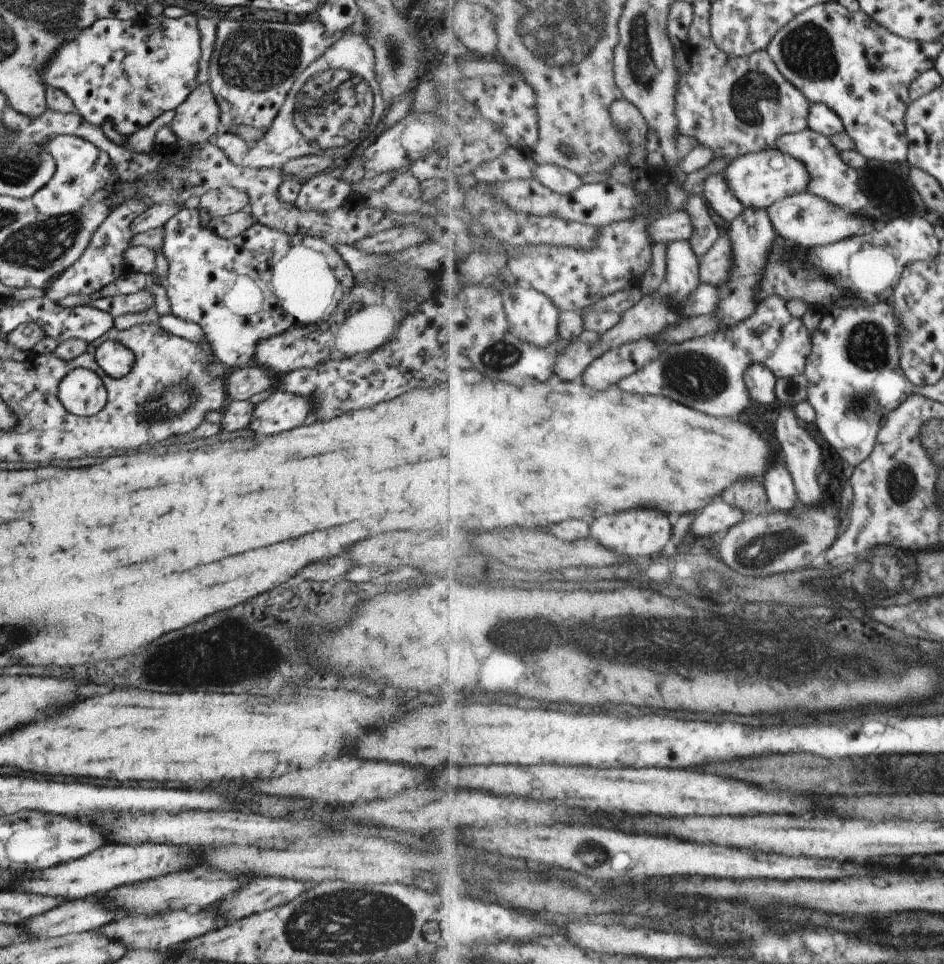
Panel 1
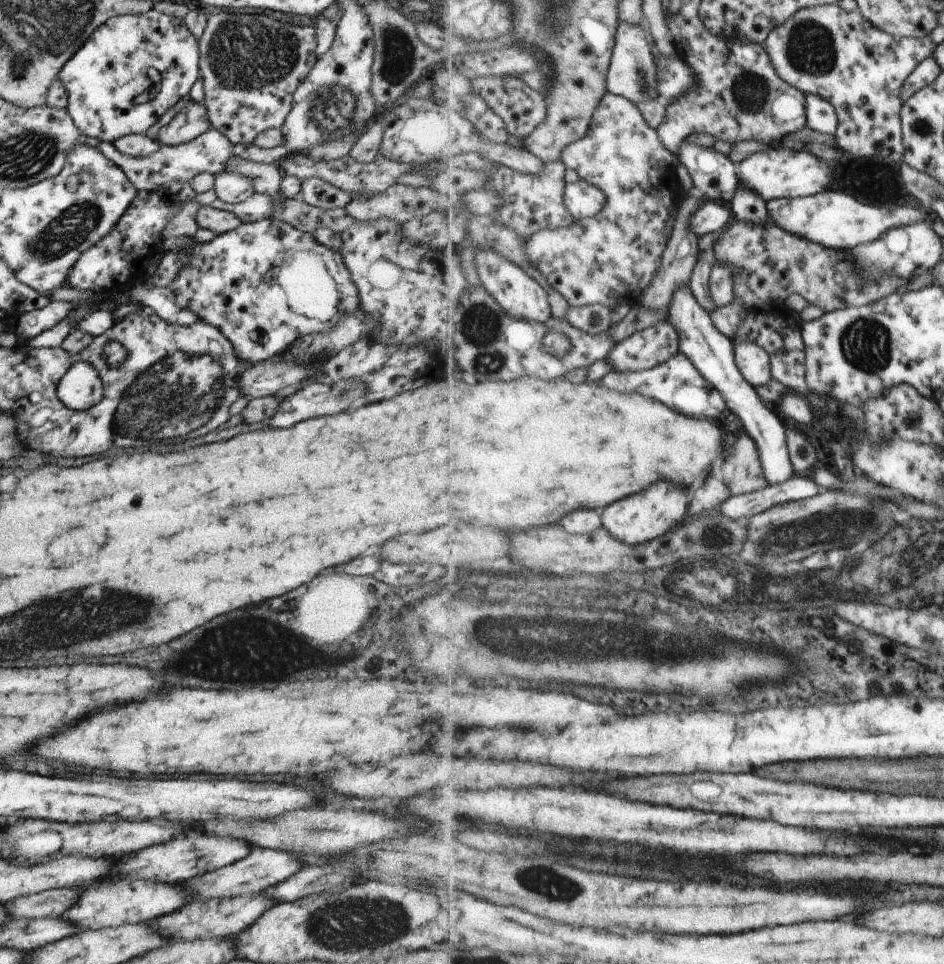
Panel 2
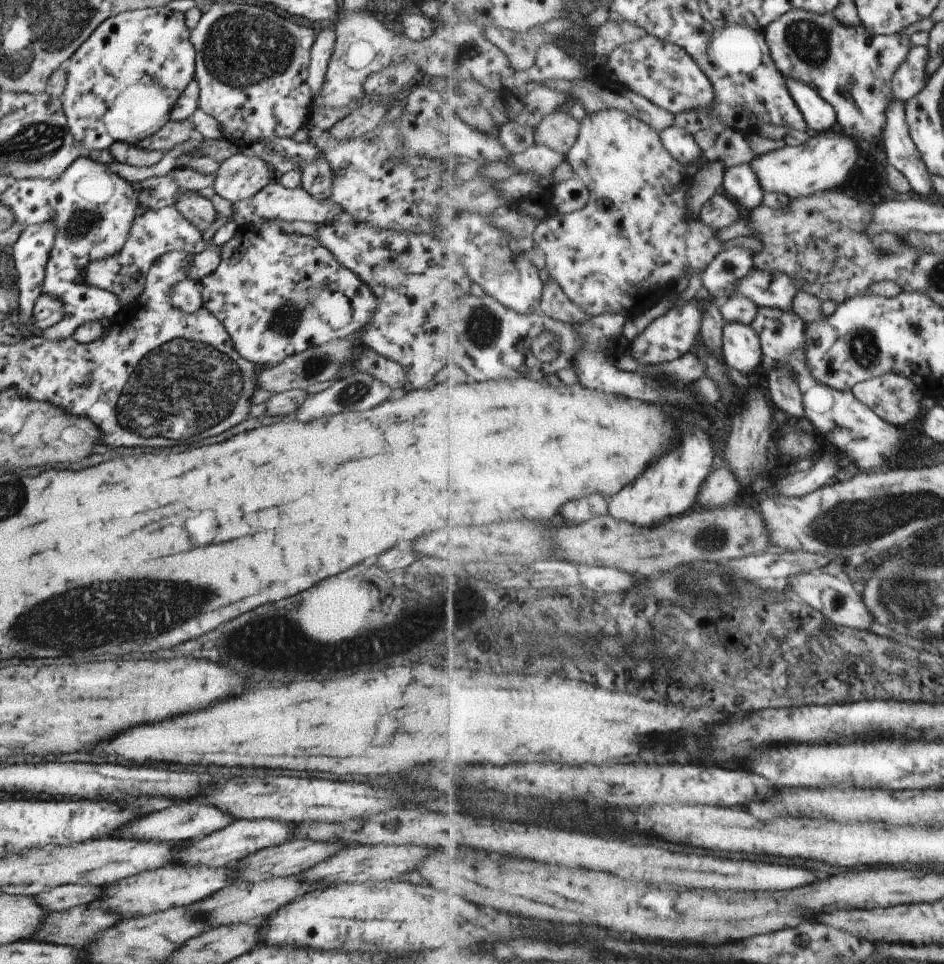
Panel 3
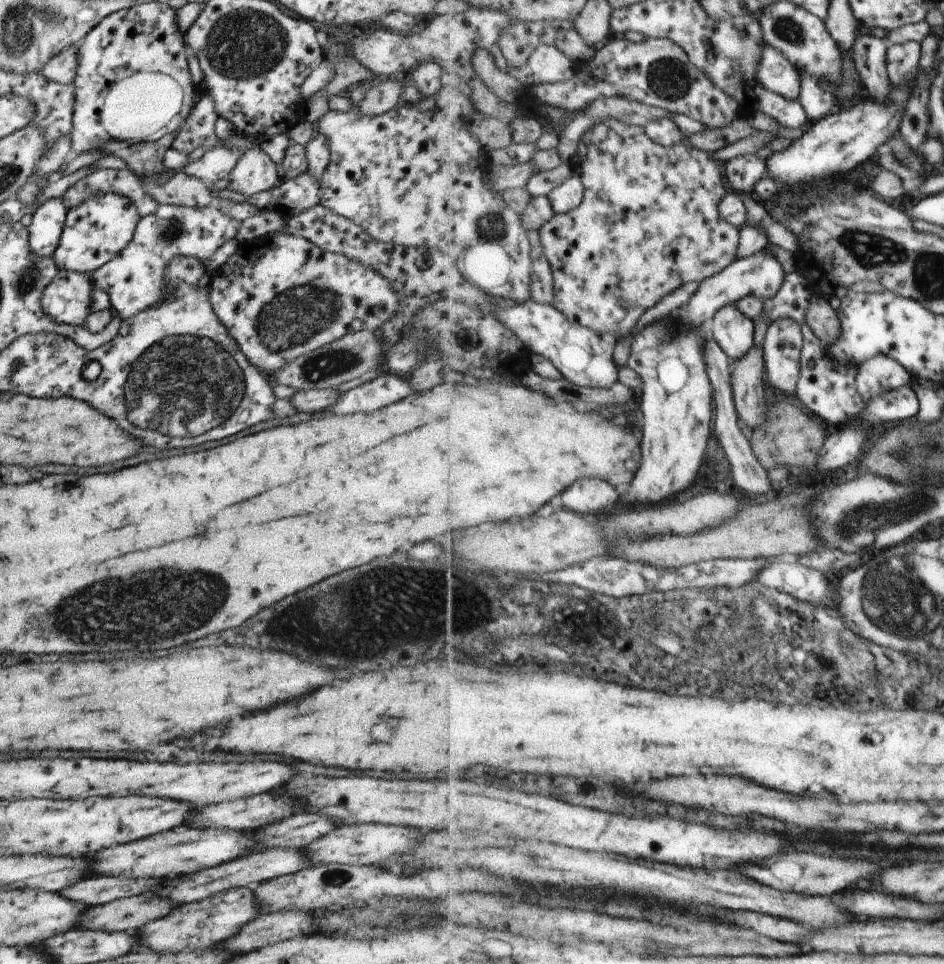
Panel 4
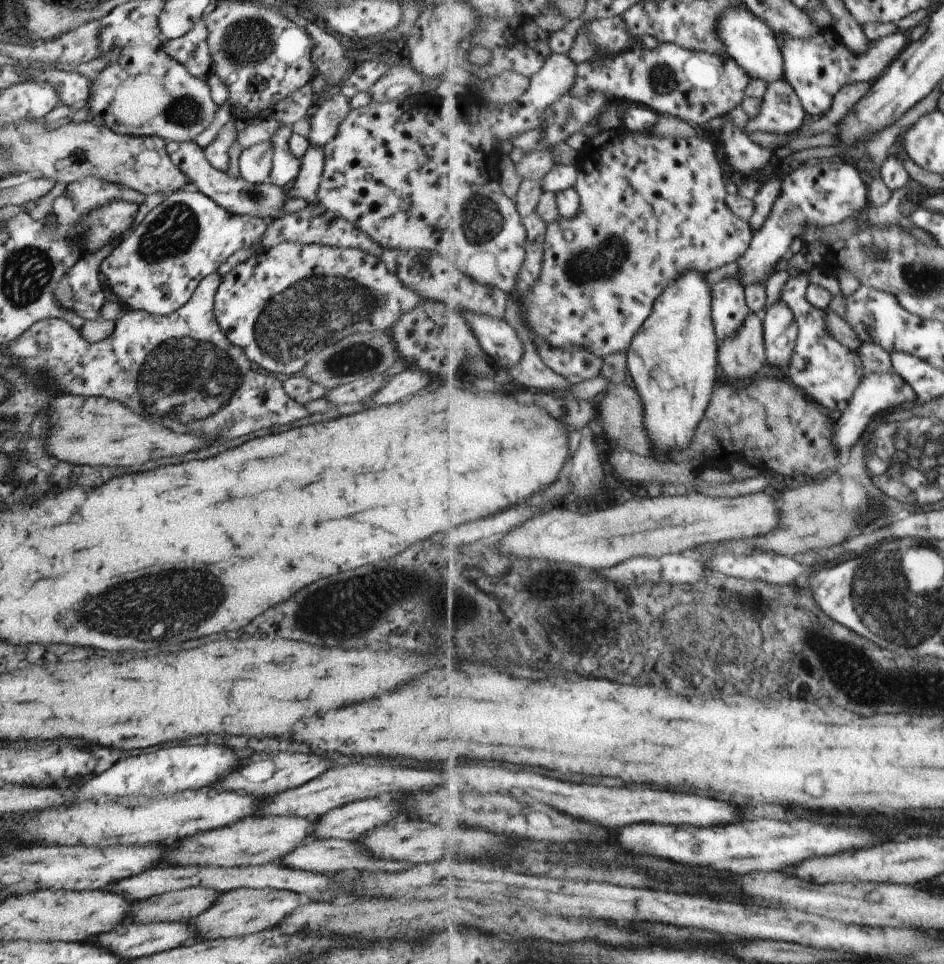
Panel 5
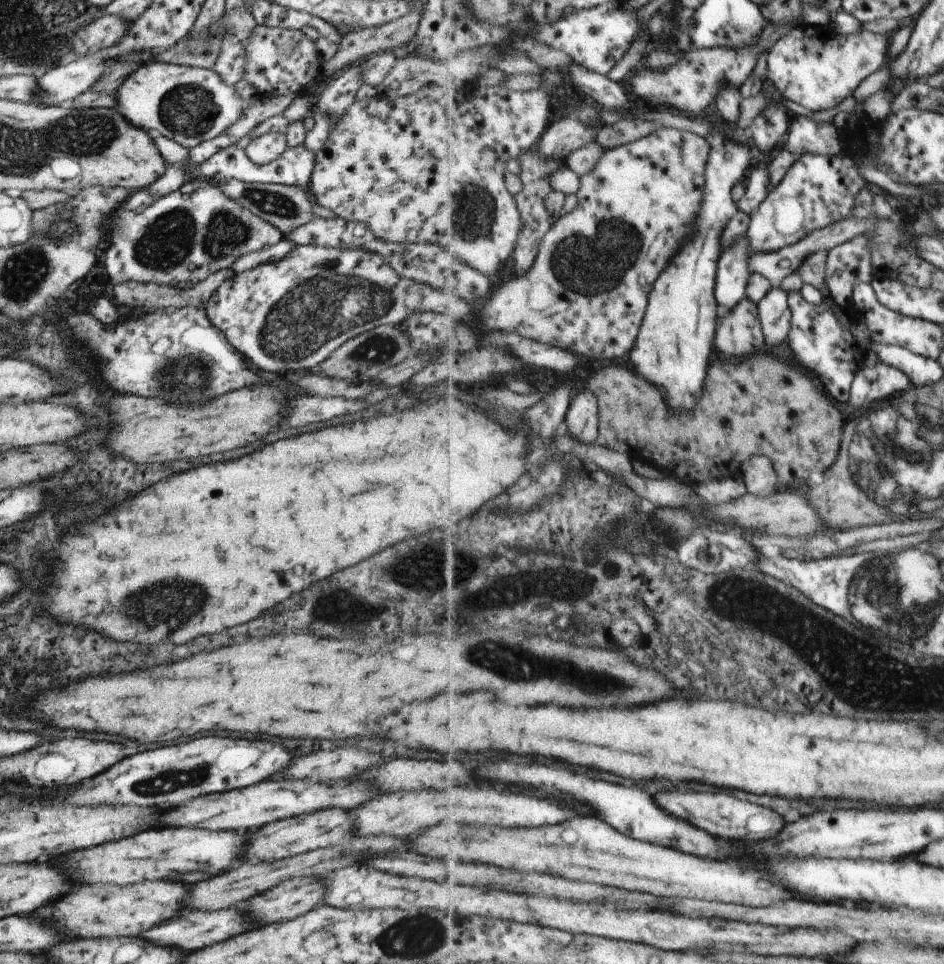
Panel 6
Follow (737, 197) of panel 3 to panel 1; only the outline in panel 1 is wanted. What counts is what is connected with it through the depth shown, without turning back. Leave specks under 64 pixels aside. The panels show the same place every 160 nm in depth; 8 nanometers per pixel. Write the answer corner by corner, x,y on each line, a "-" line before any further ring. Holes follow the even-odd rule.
745,208
730,224
728,234
733,240
733,256
735,256
732,262
733,274
727,284
718,286
721,302
717,312
714,313
719,316
723,328
745,323
745,320
751,318
757,311
757,306
760,304
757,300
757,286
765,276
765,266
769,263
773,243
779,238
768,210
763,208

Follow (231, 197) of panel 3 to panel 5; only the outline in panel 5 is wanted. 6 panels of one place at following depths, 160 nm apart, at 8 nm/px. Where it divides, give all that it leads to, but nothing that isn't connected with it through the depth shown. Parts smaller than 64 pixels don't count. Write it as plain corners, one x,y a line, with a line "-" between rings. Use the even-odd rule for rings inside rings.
263,141
243,149
237,160
239,177
247,184
260,185
269,182
268,174
272,161
269,141

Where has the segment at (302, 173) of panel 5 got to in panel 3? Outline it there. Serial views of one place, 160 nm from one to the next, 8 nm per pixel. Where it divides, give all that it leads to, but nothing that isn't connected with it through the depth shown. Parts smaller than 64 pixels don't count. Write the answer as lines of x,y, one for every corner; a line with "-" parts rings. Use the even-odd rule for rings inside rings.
274,178
267,186
261,188
257,194
251,196
251,198
233,203
231,212
233,212
233,218
216,230
210,240
215,246
222,246
227,243
227,240
230,240
231,236
240,228
247,228
261,221
278,219
279,221
303,222
317,225
319,222
329,222
331,218
340,214
341,208
337,204
333,204
331,200
319,201
311,198
301,186
293,189
283,188

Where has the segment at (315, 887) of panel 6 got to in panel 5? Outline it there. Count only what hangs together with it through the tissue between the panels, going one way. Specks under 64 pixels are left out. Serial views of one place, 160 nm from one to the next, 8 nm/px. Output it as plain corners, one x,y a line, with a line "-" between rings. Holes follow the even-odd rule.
237,888
216,896
213,902
191,922
199,938
217,940
217,938
231,938
231,936
247,936
259,930
271,929
271,926
275,927
283,916
289,915
303,900
297,893
291,891

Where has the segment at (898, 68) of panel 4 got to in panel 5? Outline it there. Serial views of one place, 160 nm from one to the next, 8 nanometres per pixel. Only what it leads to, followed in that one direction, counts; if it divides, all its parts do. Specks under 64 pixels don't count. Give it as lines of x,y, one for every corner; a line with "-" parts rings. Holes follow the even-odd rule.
833,28
822,30
808,39
787,39
781,43
785,59
785,79
789,81
800,96
801,104
809,119
816,119
833,106
836,94
851,83
875,83
893,61
911,44
906,32
871,41
866,53
855,54

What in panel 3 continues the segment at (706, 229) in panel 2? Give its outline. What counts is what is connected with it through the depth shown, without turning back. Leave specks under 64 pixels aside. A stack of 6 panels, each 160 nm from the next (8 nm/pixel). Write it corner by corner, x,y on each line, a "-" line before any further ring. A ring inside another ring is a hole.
715,194
700,211
700,220
703,220
709,228
717,231
731,226
741,218
739,215
740,207
727,196

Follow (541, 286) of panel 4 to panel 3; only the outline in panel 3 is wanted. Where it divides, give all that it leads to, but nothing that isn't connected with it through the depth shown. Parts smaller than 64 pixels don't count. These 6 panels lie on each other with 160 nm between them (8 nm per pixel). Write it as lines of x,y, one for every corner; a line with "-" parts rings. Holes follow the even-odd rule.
552,277
544,282
544,296
541,300
540,312
554,320
575,324
577,328
583,322
593,319
589,312
579,308
567,297
564,289

